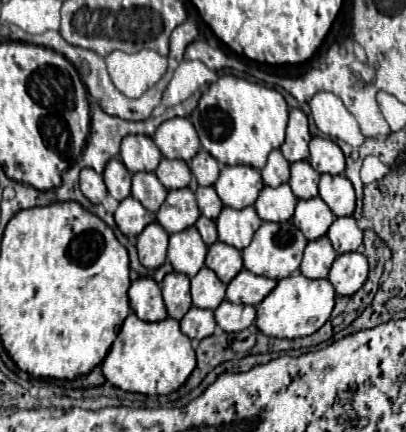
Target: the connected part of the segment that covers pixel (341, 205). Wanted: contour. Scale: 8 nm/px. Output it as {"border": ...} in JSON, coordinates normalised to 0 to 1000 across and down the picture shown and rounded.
{"border":[[[798,400],[788,410],[788,456],[828,502],[852,502],[872,493],[872,475],[877,475],[872,433],[847,405]]]}

